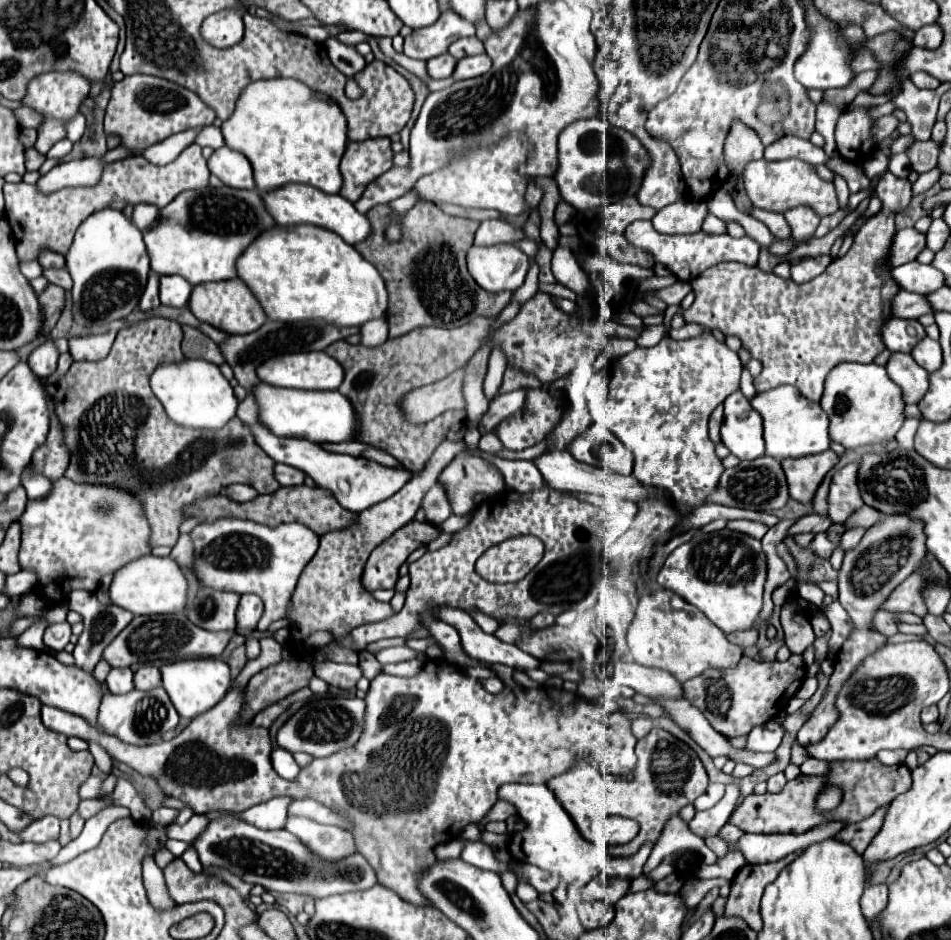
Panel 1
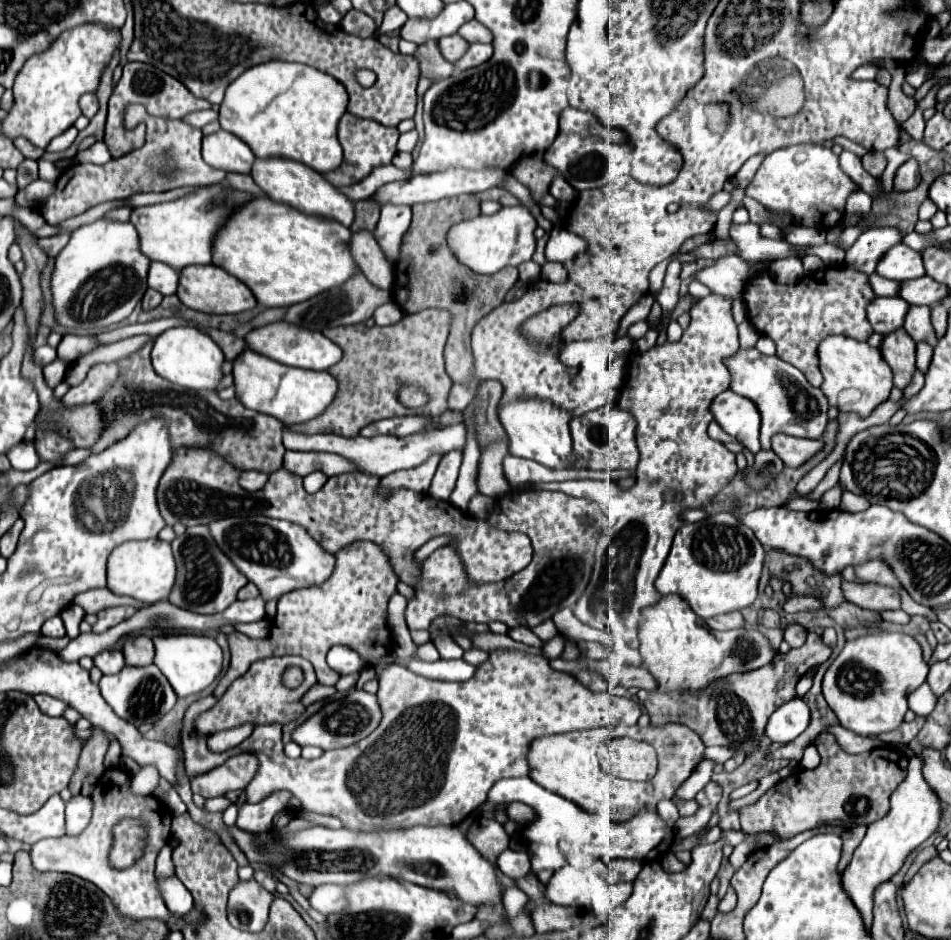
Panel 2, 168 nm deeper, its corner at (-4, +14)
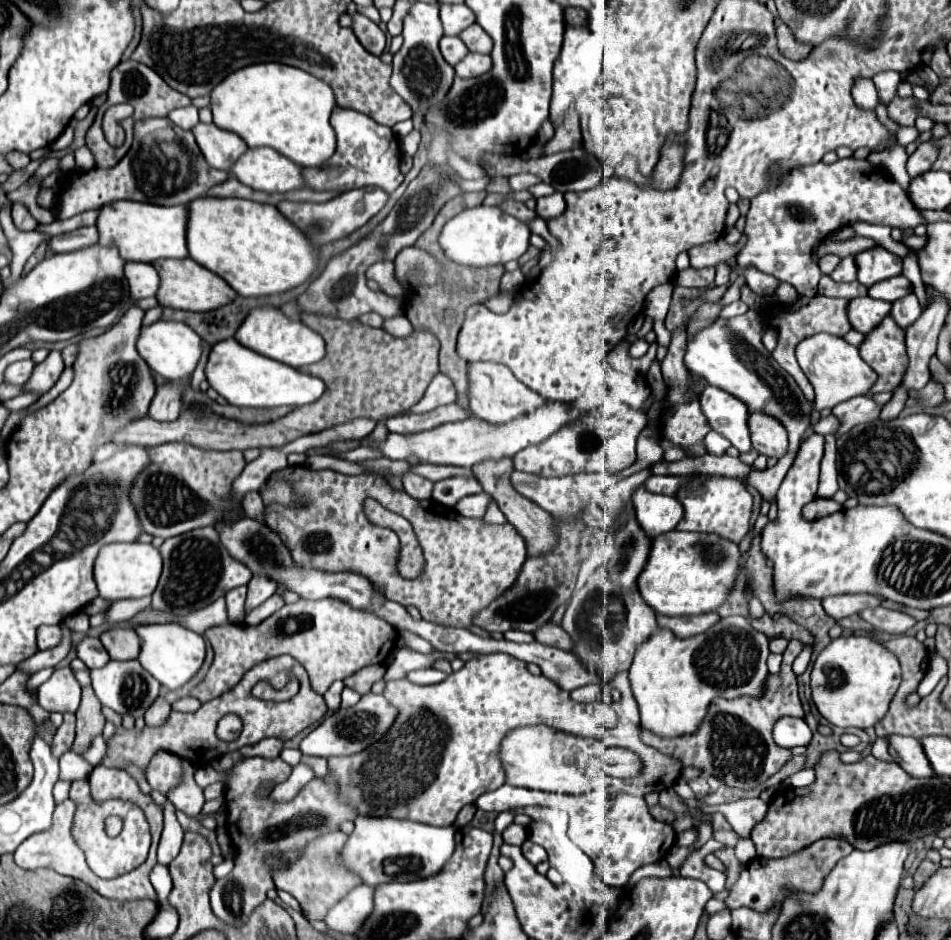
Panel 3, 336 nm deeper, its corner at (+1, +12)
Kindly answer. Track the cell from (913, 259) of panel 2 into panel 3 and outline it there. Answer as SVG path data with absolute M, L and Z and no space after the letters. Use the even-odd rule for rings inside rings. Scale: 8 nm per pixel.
M874 247L868 251L862 251L854 257L856 263L856 277L862 285L870 287L876 281L890 279L892 275L902 273L902 259L886 251L884 247Z

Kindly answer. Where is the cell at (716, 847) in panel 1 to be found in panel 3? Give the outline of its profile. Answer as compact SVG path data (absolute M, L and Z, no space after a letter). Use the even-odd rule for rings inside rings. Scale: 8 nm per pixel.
M680 775L676 781L674 781L674 785L672 785L672 789L682 797L682 799L694 799L694 793L692 793L692 789L688 787L688 783L686 783L686 779Z

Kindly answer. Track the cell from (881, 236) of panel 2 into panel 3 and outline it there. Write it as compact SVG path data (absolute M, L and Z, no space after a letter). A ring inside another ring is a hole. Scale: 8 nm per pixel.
M844 257L838 267L830 273L834 281L854 281L854 257Z

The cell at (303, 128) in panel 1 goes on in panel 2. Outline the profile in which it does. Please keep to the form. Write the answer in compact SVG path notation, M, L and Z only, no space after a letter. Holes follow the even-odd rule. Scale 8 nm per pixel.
M269 61L239 75L225 93L219 123L245 141L255 157L283 157L299 161L319 173L335 171L343 163L337 125L347 111L347 91L335 77L303 63Z

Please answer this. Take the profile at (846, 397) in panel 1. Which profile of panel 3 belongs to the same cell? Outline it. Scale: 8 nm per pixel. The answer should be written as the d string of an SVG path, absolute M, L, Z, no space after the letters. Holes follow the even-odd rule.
M818 333L812 337L806 337L796 347L796 359L808 381L812 383L816 391L816 409L832 409L840 401L848 401L854 395L866 395L868 389L874 385L874 371L866 367L862 357L858 355L858 347L848 345L842 337L830 335L830 333Z

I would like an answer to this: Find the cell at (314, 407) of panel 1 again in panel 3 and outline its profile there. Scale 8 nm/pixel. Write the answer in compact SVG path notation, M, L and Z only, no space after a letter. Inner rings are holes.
M224 339L212 345L204 373L210 387L216 389L230 405L238 407L300 407L314 403L326 391L326 383L322 379L304 375L284 363L258 355L256 351L240 345L236 339Z

